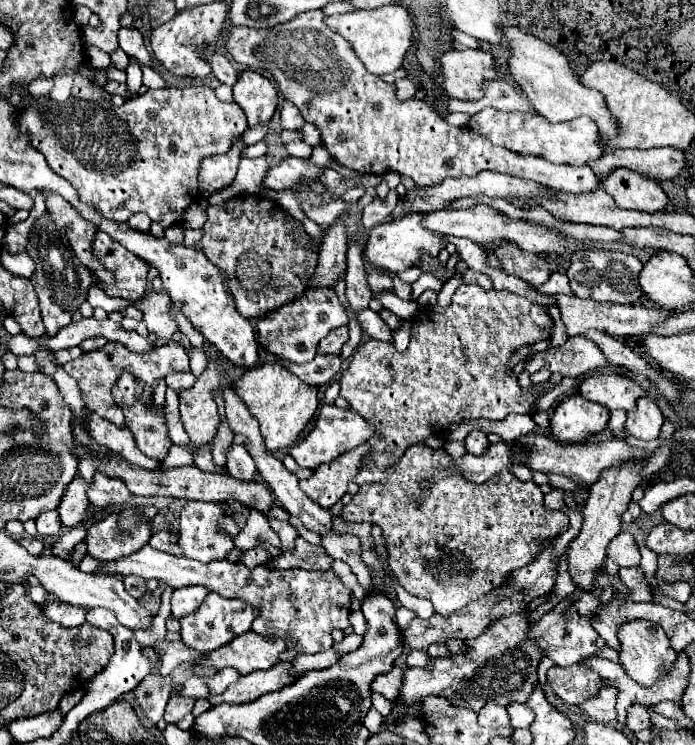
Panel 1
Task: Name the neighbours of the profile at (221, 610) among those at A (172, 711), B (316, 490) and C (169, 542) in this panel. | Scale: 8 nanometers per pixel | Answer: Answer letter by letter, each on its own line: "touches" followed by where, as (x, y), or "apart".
A: apart
B: apart
C: apart

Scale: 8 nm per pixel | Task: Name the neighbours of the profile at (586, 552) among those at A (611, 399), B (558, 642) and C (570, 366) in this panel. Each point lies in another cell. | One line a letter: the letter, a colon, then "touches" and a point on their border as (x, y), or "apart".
A: apart
B: touches (584, 590)
C: apart

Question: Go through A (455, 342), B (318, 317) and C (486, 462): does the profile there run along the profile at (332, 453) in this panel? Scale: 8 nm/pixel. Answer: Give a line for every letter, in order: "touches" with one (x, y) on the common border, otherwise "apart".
A: touches (365, 421)
B: apart
C: apart

